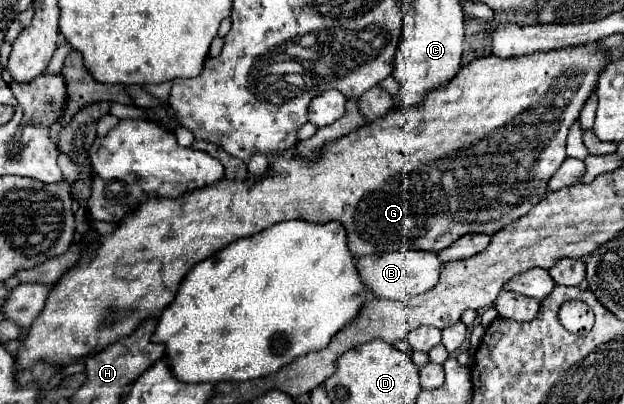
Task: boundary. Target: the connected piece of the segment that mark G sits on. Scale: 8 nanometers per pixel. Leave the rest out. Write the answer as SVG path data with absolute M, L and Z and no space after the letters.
M588 43L588 45L576 45L572 49L558 49L558 51L548 51L548 53L530 53L530 55L520 55L520 57L496 57L496 55L488 55L488 57L478 57L474 61L470 61L468 65L464 65L460 69L460 73L444 87L434 89L428 93L426 101L416 107L414 111L402 111L402 109L392 109L392 113L388 113L386 117L382 117L382 121L378 119L376 123L364 125L358 131L328 143L328 147L322 149L320 157L316 161L306 161L300 157L292 157L292 171L288 175L284 173L266 173L254 181L228 181L222 179L216 185L204 187L204 189L196 189L190 191L178 199L148 199L144 201L134 213L130 213L120 227L112 233L102 237L96 245L94 251L88 251L82 261L70 269L52 289L44 311L36 317L36 321L30 327L28 339L22 343L18 355L16 355L16 369L22 367L32 367L36 361L46 361L46 363L56 363L56 365L70 365L74 361L84 361L88 355L100 353L104 351L108 345L128 337L142 321L146 321L148 317L160 317L162 309L166 309L166 305L170 305L176 297L176 291L182 283L182 279L186 277L186 273L200 261L212 257L214 253L218 253L220 249L224 249L226 245L230 245L236 239L242 237L250 237L256 235L280 221L288 221L288 219L302 219L302 221L310 221L310 223L328 223L328 221L340 221L344 223L346 235L348 235L348 249L350 253L358 259L362 255L372 255L372 253L384 253L384 251L396 251L396 249L428 249L428 251L442 251L444 247L452 245L454 241L458 241L462 235L468 233L486 233L492 235L496 233L496 229L502 229L504 225L520 219L522 215L526 215L536 201L540 201L540 197L546 193L548 189L548 181L554 175L554 171L562 165L562 161L566 159L566 135L570 125L578 119L584 103L590 99L590 95L596 91L596 81L600 77L600 73L604 71L608 59L608 51L602 49L598 43Z

